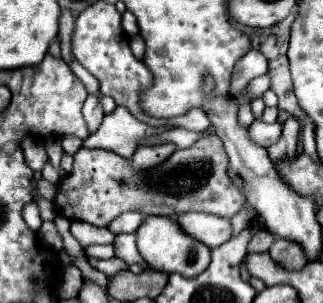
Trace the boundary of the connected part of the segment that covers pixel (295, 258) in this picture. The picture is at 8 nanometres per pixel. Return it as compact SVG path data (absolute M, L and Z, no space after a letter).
M275 238L269 254L277 264L281 264L287 270L299 270L307 264L307 256L305 256L301 244L289 242L285 238Z

